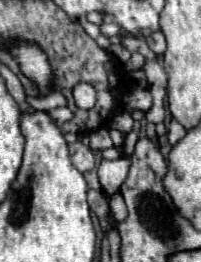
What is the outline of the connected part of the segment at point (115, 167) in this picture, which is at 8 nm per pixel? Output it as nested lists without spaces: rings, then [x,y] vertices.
[[[120,149],[118,159],[114,161],[102,159],[102,163],[98,165],[98,179],[100,179],[102,191],[106,193],[106,197],[112,197],[114,193],[120,191],[120,185],[124,183],[128,169],[130,169],[130,157],[124,157],[122,149]]]

